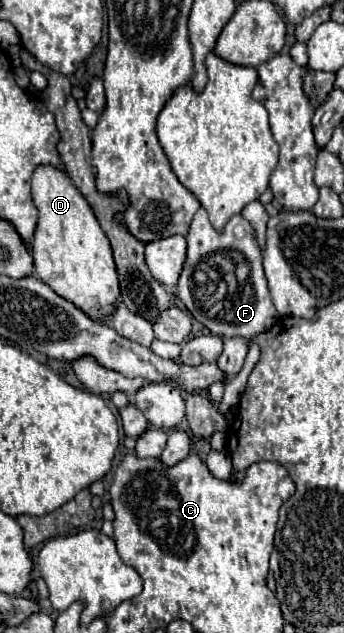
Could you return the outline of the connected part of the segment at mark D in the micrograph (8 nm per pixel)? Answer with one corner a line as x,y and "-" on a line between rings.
40,164
32,174
32,200
38,208
38,226
32,240
32,254
34,254
34,270
42,282
46,282
56,294
62,298
74,302
80,310
84,310
94,320
104,320
104,316
110,316
114,312
114,302
120,296
118,286
118,274
112,260
112,250
106,234
100,230
100,224
96,222
96,216
92,214
92,208
88,206
86,198
72,186
72,180
68,174
56,166

